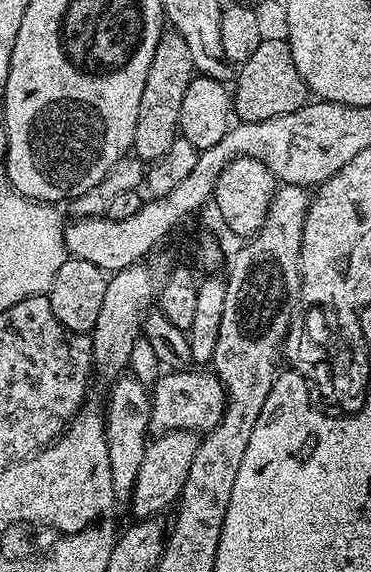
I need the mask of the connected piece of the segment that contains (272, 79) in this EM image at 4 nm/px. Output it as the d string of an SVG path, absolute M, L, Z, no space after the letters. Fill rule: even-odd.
M265 37L252 57L240 64L236 81L235 87L233 86L232 108L236 118L244 123L268 120L295 112L304 106L309 97L307 86L293 64L292 51L281 37Z

